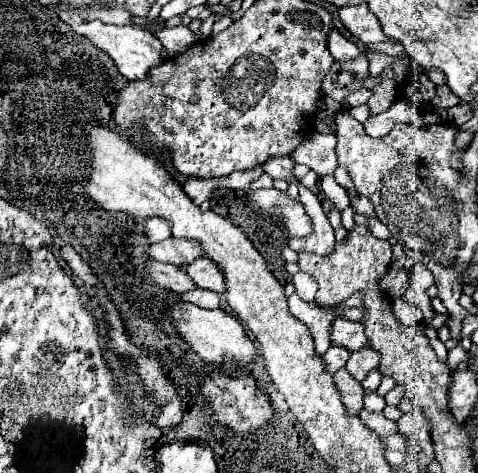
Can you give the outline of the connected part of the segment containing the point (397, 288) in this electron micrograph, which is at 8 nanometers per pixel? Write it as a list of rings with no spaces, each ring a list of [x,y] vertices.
[[[390,267],[390,273],[380,277],[378,285],[382,291],[390,291],[392,297],[400,297],[408,287],[408,271],[398,269],[398,267]]]

